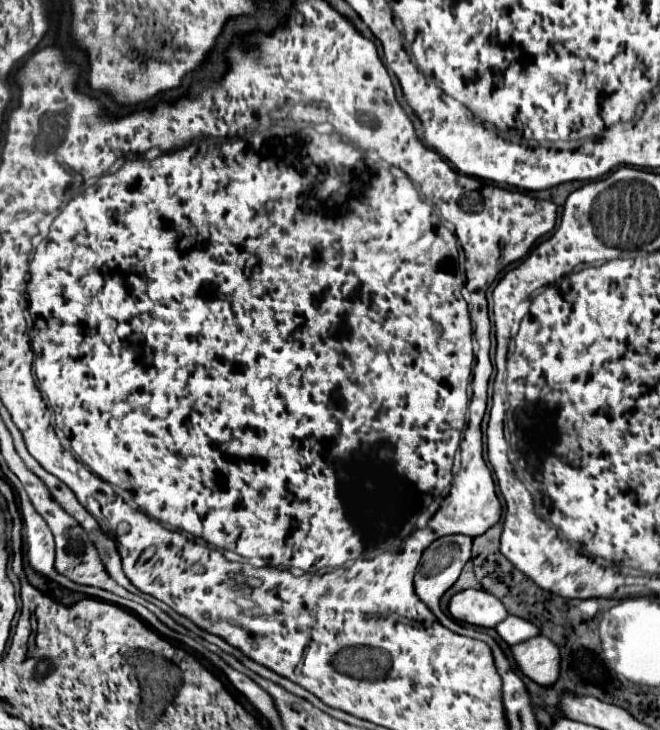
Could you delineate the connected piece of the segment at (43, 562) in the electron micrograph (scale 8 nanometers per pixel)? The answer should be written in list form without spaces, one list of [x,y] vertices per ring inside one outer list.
[[[17,477],[7,479],[7,483],[13,487],[13,491],[19,495],[19,513],[23,519],[23,535],[25,535],[25,553],[27,553],[27,561],[29,565],[45,575],[47,579],[63,585],[65,589],[77,591],[77,593],[85,593],[85,591],[93,591],[93,587],[85,587],[85,585],[77,585],[73,581],[69,581],[63,575],[55,573],[53,567],[53,555],[55,555],[55,547],[53,547],[53,535],[49,533],[47,523],[39,517],[39,513],[35,513],[31,501],[27,499],[27,493],[21,485],[21,481]]]

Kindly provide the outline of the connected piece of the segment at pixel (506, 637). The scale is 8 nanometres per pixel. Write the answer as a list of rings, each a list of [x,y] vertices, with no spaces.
[[[509,615],[505,621],[501,621],[495,627],[495,631],[499,633],[499,637],[507,645],[515,645],[515,643],[521,643],[521,641],[525,641],[529,637],[539,635],[539,629],[533,623],[521,619],[521,617],[515,617],[515,615]]]

